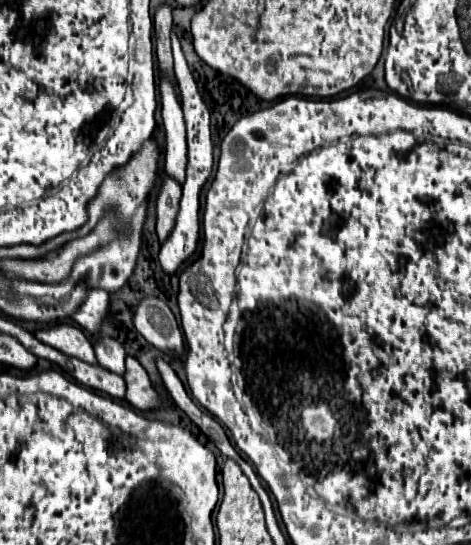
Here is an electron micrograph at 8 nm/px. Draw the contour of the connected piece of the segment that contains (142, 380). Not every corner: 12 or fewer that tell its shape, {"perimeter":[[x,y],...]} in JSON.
{"perimeter":[[126,356],[126,400],[138,410],[158,406],[146,370]]}

